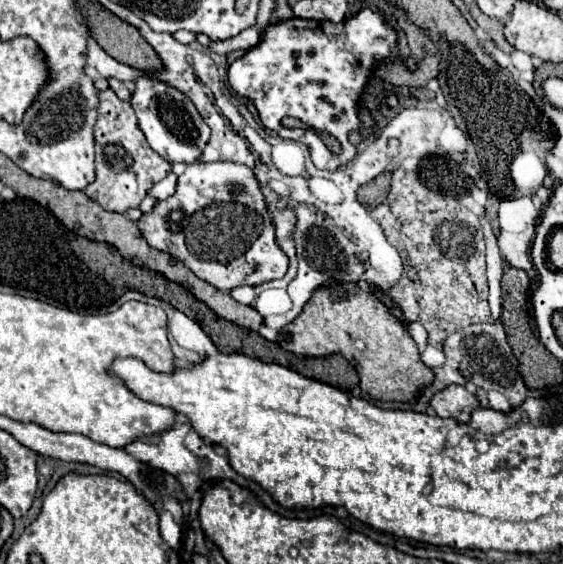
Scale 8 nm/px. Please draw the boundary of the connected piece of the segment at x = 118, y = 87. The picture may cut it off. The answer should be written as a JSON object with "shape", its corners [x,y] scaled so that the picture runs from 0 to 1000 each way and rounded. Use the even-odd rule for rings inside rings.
{"shape":[[[194,138],[194,156],[197,156],[215,177],[229,177],[229,174],[233,174],[233,160],[229,160],[218,145],[211,145],[211,142],[204,142],[204,138]]]}

